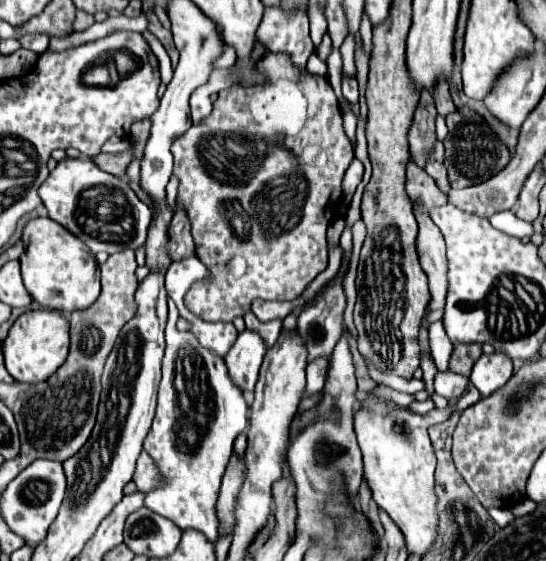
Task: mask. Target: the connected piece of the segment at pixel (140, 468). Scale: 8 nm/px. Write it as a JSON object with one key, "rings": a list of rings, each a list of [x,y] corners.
{"rings":[[[144,452],[140,454],[132,480],[136,482],[140,492],[148,492],[148,490],[152,490],[152,486],[160,484],[160,478],[156,478],[156,470],[154,470],[152,458],[148,458],[148,454],[144,454]]]}

